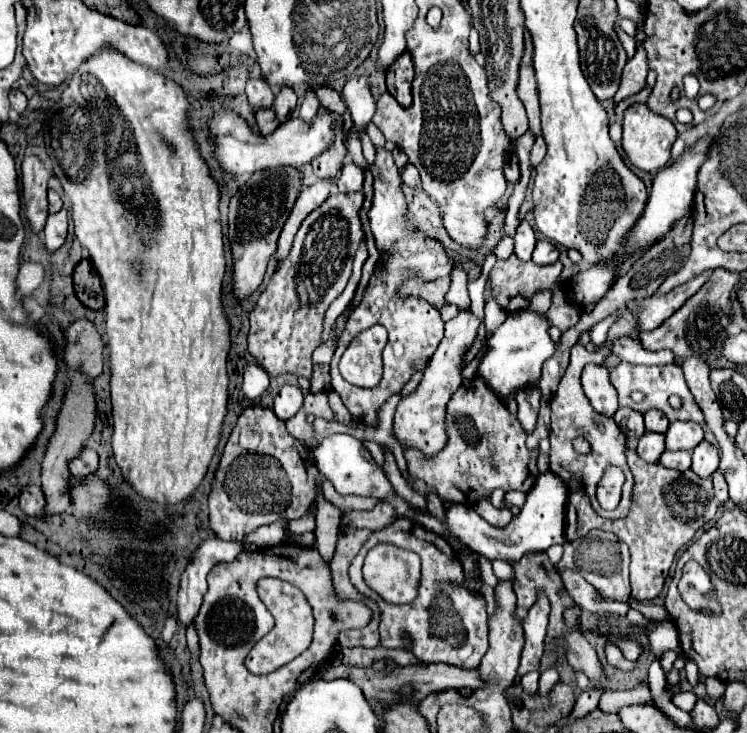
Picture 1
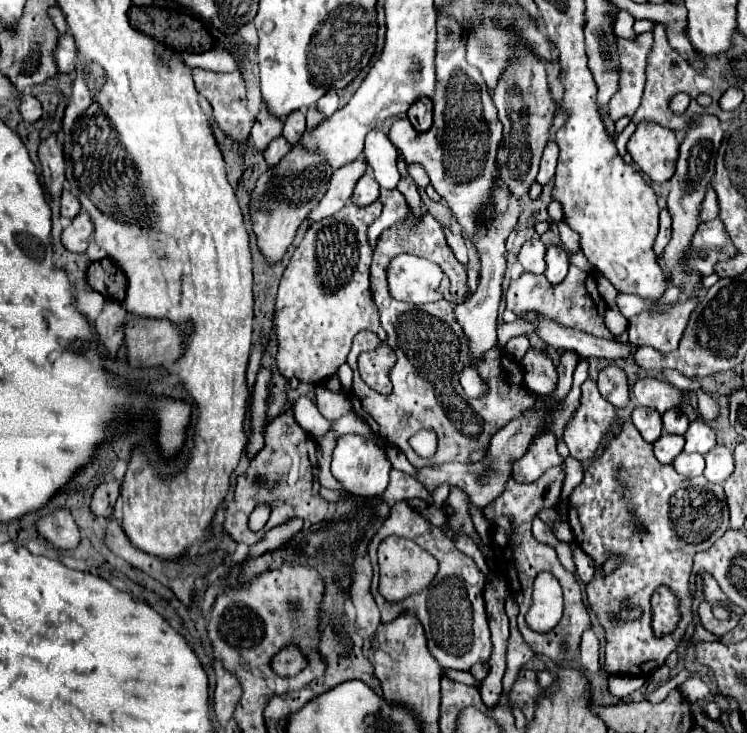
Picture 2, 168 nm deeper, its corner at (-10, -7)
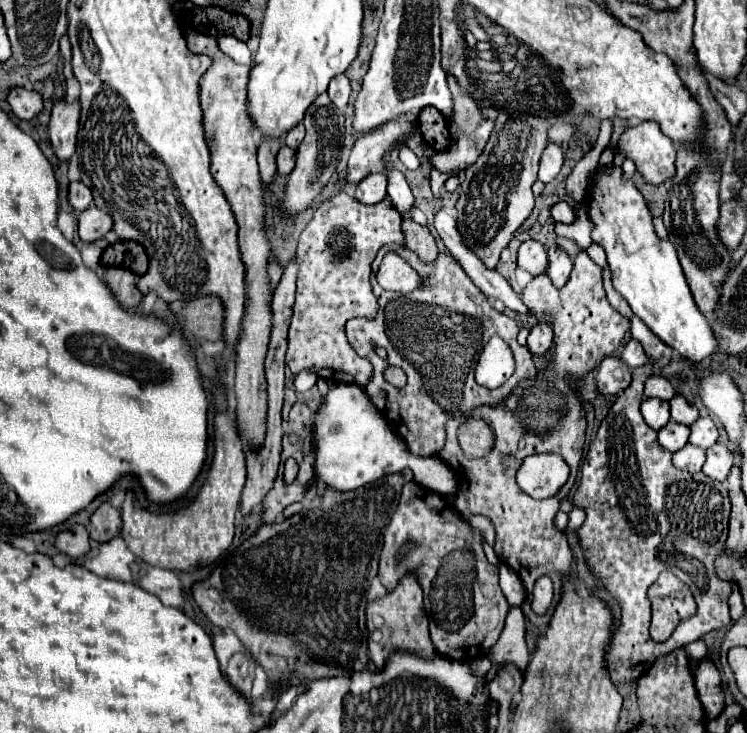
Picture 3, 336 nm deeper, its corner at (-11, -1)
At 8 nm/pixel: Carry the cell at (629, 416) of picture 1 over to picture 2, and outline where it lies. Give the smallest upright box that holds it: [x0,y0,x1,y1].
[632,407,662,443]

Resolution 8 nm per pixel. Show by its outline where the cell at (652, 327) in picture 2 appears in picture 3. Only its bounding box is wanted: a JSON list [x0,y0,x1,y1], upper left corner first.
[573,315,731,683]

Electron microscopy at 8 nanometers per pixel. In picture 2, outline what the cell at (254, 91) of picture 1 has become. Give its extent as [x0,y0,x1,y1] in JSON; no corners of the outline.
[252,105,282,151]

